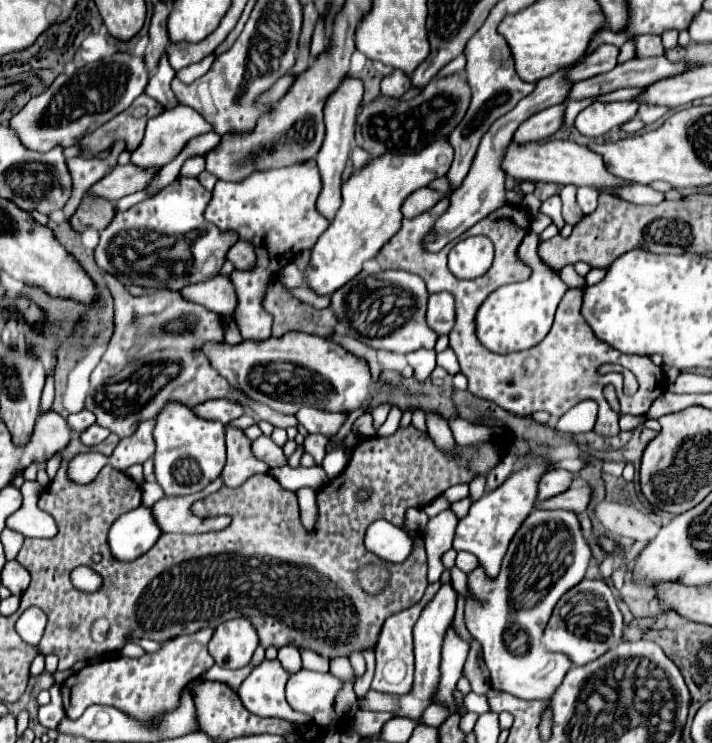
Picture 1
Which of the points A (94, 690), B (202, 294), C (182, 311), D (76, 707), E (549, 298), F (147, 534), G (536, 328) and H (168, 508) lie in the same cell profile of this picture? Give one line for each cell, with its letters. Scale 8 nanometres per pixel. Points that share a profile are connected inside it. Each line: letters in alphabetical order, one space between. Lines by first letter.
A D
B
C
E G
F
H

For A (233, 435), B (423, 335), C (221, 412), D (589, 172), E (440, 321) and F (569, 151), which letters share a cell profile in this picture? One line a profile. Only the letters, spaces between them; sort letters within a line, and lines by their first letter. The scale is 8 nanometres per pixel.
A
B
C
D F
E

